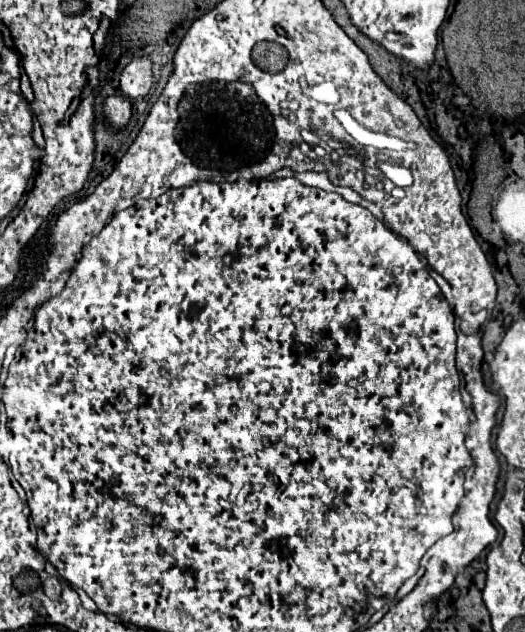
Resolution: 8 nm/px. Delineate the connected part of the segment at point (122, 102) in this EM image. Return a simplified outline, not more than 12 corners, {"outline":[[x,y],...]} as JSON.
{"outline":[[106,98],[104,114],[114,128],[124,128],[132,114],[128,98]]}

